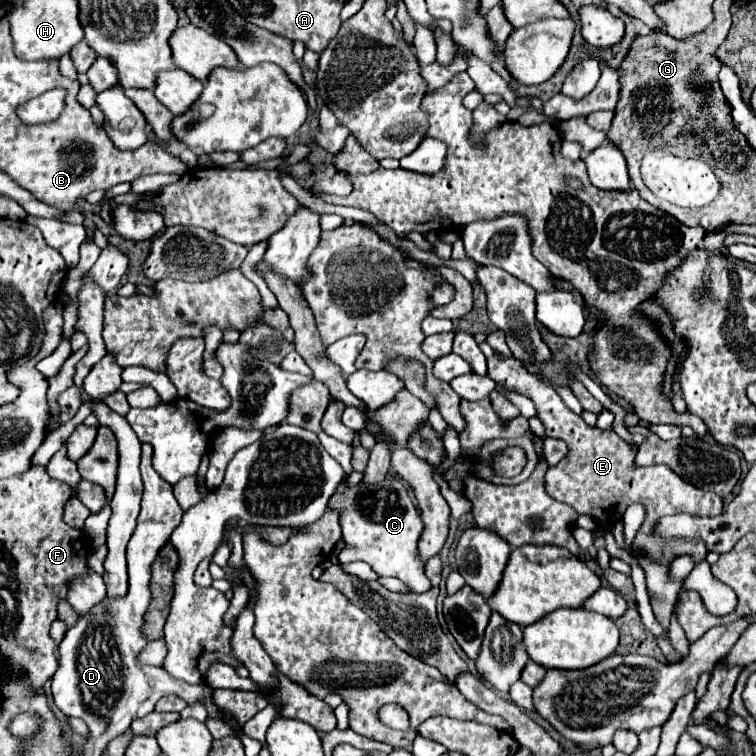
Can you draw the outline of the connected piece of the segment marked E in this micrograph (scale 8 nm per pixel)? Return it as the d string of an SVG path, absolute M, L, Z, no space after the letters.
M486 341L480 343L482 353L488 359L488 377L490 379L502 379L506 387L514 387L520 393L528 395L536 409L538 417L546 427L546 437L564 439L570 447L570 453L566 459L562 459L556 467L548 467L546 471L546 491L562 501L568 503L576 513L586 513L594 517L596 521L604 525L612 525L614 521L622 519L626 507L630 503L642 503L646 507L646 521L642 523L634 547L640 547L650 557L661 563L672 563L676 557L690 553L694 561L700 561L706 557L706 545L701 539L684 539L678 537L662 538L655 533L656 524L664 515L676 515L676 513L690 513L694 517L716 517L722 513L724 503L722 497L718 497L712 491L696 489L694 485L680 479L670 467L666 465L652 465L652 467L634 467L634 455L636 449L632 449L626 441L622 441L614 431L602 431L598 427L588 427L584 419L576 413L572 413L560 395L548 387L546 383L538 381L534 375L522 367L520 361L514 357L504 357L502 353L496 353Z

